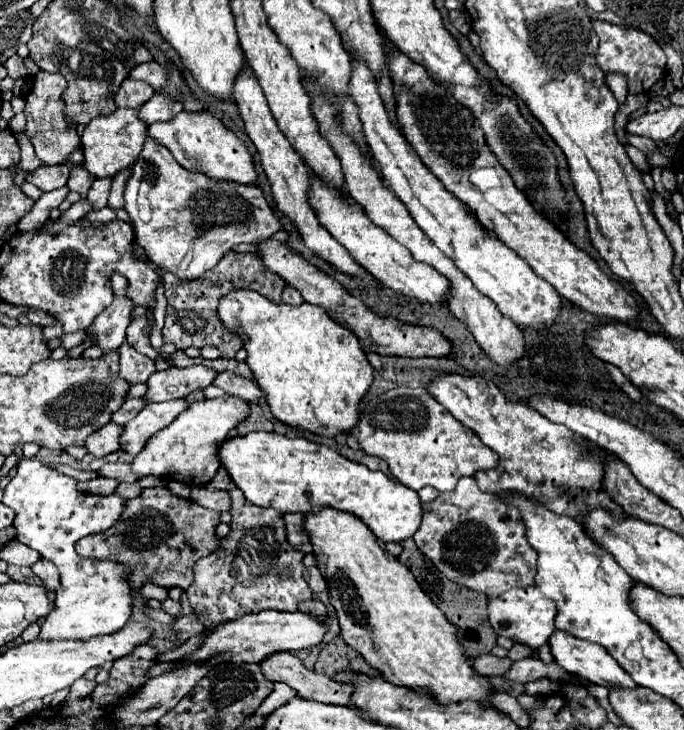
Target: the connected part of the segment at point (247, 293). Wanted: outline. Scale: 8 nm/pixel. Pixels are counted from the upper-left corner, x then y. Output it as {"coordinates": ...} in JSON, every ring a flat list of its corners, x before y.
{"coordinates":[[235,290,223,296,219,318,231,332,243,336,247,364,279,422,323,438,353,432,359,404,375,376,353,332,329,320,321,306,273,304,253,290]]}

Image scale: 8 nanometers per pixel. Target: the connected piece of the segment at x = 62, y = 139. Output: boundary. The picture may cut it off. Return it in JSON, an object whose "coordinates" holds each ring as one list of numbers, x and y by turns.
{"coordinates":[[39,72,35,78,29,78,29,90,25,94,25,118,27,118,27,138,35,146,37,158,45,166,55,166,63,164,73,150,81,146,81,140,77,136,75,124,63,116,63,100,61,94,67,88,67,80,61,74,51,74,51,72]]}

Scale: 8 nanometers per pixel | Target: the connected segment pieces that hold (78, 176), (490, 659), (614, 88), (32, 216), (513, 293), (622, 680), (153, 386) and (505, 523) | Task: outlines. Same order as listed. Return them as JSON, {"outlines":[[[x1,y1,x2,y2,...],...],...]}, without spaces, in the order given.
{"outlines":[[[77,166,77,168,73,168,73,170,71,170,71,176,69,176,67,186,69,186,71,190,79,192,79,194,81,194,81,198,87,198,87,192,89,192,89,188,91,188,93,180,95,180,95,178,93,178,93,176,89,176,89,172,85,172,85,170,83,170,83,166]],[[485,654,473,662,473,668,483,676,501,676,511,668,511,664,513,660,509,658,497,658,493,654]],[[609,74,607,76,607,86,611,88,611,92,617,98,617,102,623,104,625,98,627,98,627,80,625,80,625,76,621,76,621,74]],[[57,188,53,192,45,192,35,204,33,208,19,220,19,230,37,230,37,228,43,228,43,224,49,220,49,212,53,208,57,208,65,196,69,194,69,188]],[[351,52,351,80,349,80,349,96,357,104,357,114,363,124,365,142,375,156,377,166,381,168,381,176,389,188,399,196,399,200,407,206,413,220,419,228,435,242,435,246,453,260,453,264,483,292,491,298,503,316,511,318,519,326,541,326,551,324,561,310,561,296,551,288,543,278,539,278,529,264,519,258,513,250,509,250,503,242,487,234,481,224,467,212,465,204,459,202,445,186,435,178,435,174,421,162,415,148,407,142,401,130,389,120,389,114,383,106,383,100,377,92,375,74,367,68,367,64]],[[553,632,549,638,551,644,551,654,555,658,555,662,565,668,569,674,575,674,591,684,599,684,605,688,637,688,637,684,633,682,633,678,605,652,605,648,601,648,601,644,597,642,583,642,575,636,569,636,567,632]],[[203,364,189,368,169,368,165,372,155,372,147,384,149,390,145,394,147,402,165,402,175,398,185,398,195,390,203,390,213,384,217,378,217,370,207,368]],[[461,478,457,488,439,494,437,500,423,504,423,520,419,530,413,534,417,548,427,556,437,570,449,580,467,586,471,590,481,590,489,598,503,594,509,588,533,586,537,572,537,552,531,548,525,536,525,524,521,512,489,492,481,492,475,478]]]}

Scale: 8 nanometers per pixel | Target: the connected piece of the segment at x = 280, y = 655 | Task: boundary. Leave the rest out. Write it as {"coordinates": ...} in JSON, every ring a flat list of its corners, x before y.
{"coordinates":[[277,652,275,656,269,656,261,662,261,670,267,680,291,686,293,690,297,690,297,696,305,700,357,710,357,706,351,704,353,686,339,684,339,680,333,680,333,676,323,676,307,670,301,660,289,652]]}

